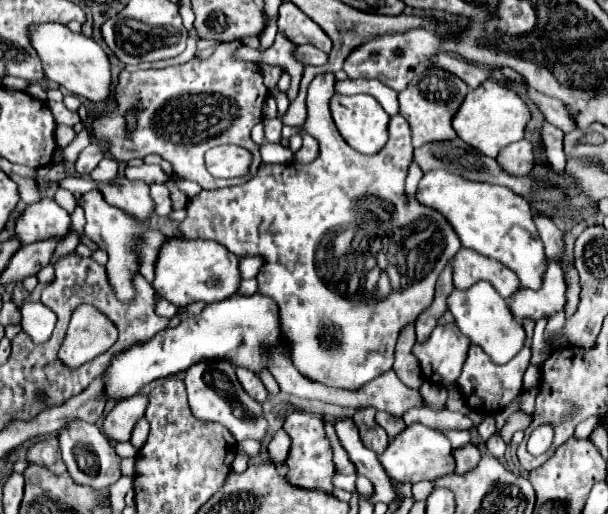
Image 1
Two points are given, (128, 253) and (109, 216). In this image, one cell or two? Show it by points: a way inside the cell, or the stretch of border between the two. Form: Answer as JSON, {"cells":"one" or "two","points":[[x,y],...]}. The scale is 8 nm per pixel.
{"cells":"one","points":[[112,237]]}

